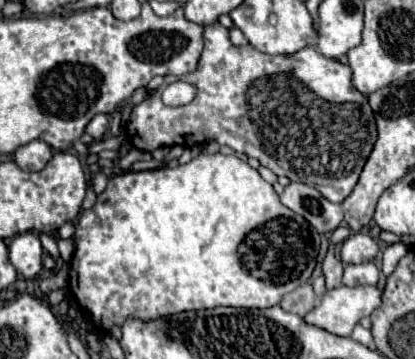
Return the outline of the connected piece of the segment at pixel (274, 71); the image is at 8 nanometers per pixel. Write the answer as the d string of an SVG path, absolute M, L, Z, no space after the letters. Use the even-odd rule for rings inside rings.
M219 22L203 28L203 40L205 44L197 70L193 74L179 76L179 80L197 86L195 100L179 108L165 106L161 102L161 92L165 84L159 86L155 92L149 94L147 100L131 110L131 118L127 124L127 136L131 144L139 150L153 152L161 146L195 146L207 140L215 140L221 146L233 148L235 152L255 156L265 168L273 170L277 176L287 176L291 182L315 186L329 202L343 202L355 188L359 174L377 142L377 124L373 110L367 102L367 96L355 90L351 82L351 68L337 60L325 58L313 46L303 48L291 56L263 54L251 44L233 46L229 40L229 30L223 28ZM321 140L331 142L321 146Z

